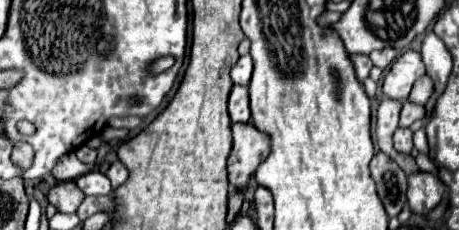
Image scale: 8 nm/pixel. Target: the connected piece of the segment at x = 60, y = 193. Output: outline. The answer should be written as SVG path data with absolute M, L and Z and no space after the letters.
M62 182L58 186L54 186L48 194L48 202L64 214L72 214L78 210L78 206L82 204L84 194L78 190L78 186L74 182Z

